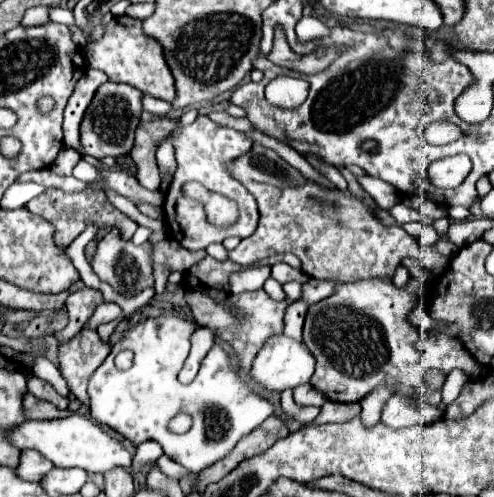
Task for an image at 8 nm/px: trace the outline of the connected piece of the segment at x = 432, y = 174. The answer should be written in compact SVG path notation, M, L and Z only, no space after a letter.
M447 156L435 160L429 166L429 178L437 188L455 188L471 172L471 160L467 156Z

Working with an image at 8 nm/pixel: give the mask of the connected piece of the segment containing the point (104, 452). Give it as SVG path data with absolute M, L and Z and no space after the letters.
M75 414L69 418L61 418L61 420L29 420L25 424L21 424L15 430L7 432L9 440L13 440L13 444L21 450L25 448L35 448L37 452L41 452L45 458L49 458L55 466L59 468L83 468L87 472L107 472L113 468L131 468L131 454L129 450L123 446L123 442L113 436L113 432L101 428L97 422Z

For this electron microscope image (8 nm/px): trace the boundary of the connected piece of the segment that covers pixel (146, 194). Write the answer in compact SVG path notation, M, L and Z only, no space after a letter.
M101 170L101 178L105 182L107 188L131 198L131 200L143 200L143 202L149 202L149 204L155 204L155 206L163 206L164 195L160 191L149 191L139 186L139 182L123 172L103 172Z

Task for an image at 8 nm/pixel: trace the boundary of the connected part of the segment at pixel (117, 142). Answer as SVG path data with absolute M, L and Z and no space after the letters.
M115 82L101 84L81 122L81 154L93 156L97 160L103 160L105 156L119 158L129 154L135 140L135 130L141 122L141 112L143 112L141 98L143 92L139 92L133 86Z

